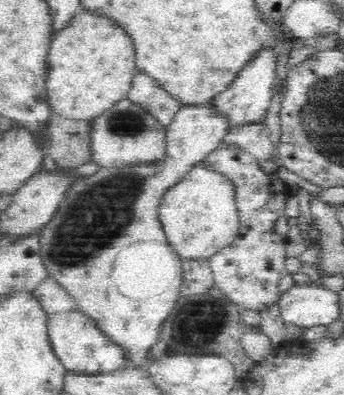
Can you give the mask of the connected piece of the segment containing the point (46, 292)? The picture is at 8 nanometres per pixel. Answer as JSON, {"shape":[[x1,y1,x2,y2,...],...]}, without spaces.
{"shape":[[49,275,39,282,34,292,48,314,78,309,77,302]]}

